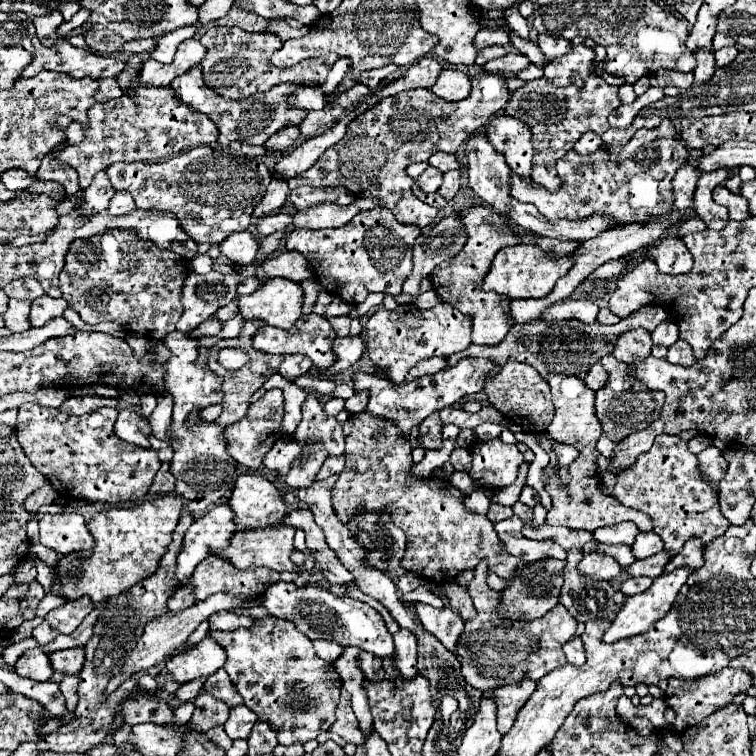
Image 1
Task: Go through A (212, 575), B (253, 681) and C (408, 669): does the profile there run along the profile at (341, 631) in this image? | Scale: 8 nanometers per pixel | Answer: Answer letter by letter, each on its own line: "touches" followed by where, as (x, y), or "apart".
A: touches (267, 585)
B: touches (293, 626)
C: touches (394, 644)

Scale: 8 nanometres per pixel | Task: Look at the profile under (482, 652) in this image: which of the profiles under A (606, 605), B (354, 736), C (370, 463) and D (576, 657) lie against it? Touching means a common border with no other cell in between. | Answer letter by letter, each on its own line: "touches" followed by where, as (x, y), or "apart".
A: touches (568, 611)
B: apart
C: touches (480, 563)
D: touches (563, 649)

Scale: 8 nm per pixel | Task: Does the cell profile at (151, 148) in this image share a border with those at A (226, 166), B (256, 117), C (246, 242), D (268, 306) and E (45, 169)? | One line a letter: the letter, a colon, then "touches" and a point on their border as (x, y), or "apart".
A: touches (157, 160)
B: touches (196, 111)
C: apart
D: apart
E: touches (70, 165)

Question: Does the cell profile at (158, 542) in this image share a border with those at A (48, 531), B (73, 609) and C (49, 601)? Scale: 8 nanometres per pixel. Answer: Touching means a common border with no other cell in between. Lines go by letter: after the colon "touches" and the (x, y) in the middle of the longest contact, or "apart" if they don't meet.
A: touches (85, 549)
B: touches (82, 596)
C: touches (61, 593)

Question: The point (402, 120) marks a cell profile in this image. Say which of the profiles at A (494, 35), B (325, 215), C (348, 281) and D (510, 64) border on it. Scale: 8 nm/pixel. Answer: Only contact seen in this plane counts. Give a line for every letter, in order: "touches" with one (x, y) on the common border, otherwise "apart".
A: apart
B: touches (369, 197)
C: touches (398, 220)
D: touches (494, 73)

